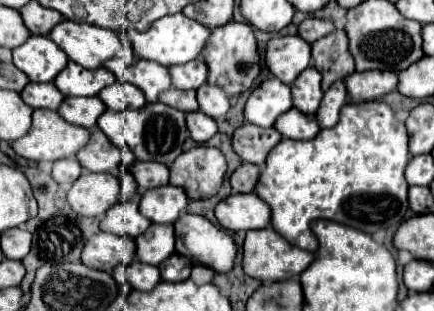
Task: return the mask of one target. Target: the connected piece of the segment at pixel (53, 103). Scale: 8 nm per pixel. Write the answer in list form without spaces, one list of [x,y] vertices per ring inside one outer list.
[[[27,83],[27,87],[21,91],[21,97],[33,109],[59,109],[65,99],[55,83]]]

